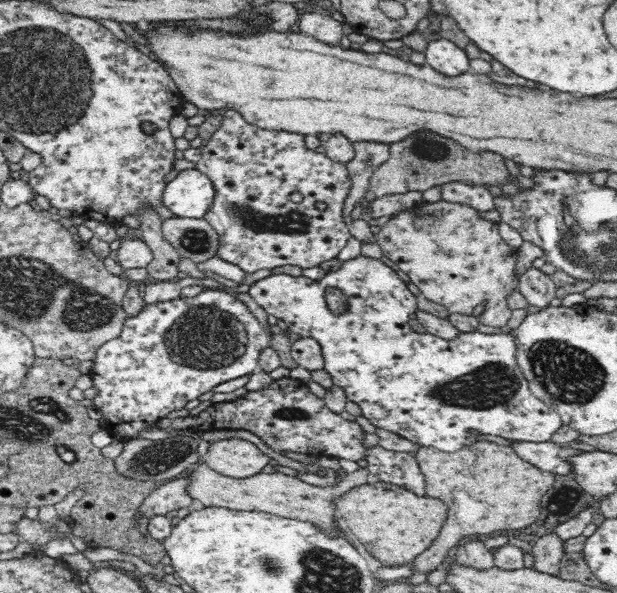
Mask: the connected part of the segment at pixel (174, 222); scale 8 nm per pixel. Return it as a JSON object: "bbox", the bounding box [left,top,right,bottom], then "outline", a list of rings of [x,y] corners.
{"bbox":[161,216,219,263],"outline":[[[174,216],[162,221],[161,232],[180,257],[201,263],[216,256],[219,238],[205,219]]]}

